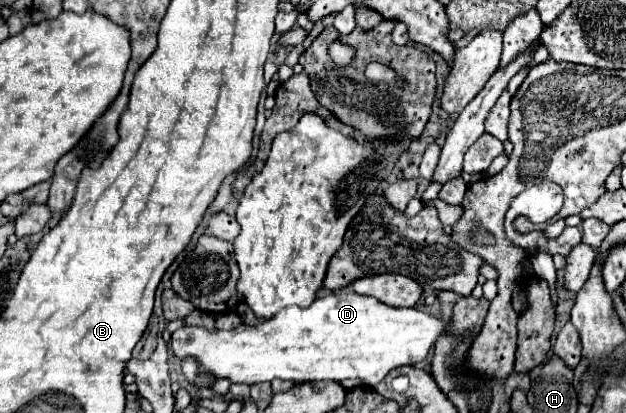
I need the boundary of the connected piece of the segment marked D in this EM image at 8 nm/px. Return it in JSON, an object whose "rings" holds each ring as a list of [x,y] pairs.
{"rings":[[[337,290],[337,292],[331,292],[327,296],[321,296],[317,298],[309,308],[299,308],[299,306],[289,306],[285,310],[279,310],[271,320],[265,320],[265,322],[259,322],[255,326],[237,326],[233,330],[205,330],[205,328],[197,328],[197,326],[183,326],[179,330],[175,330],[171,334],[171,350],[173,354],[179,358],[179,360],[185,360],[185,358],[193,358],[197,362],[197,376],[195,376],[195,386],[199,388],[209,388],[213,386],[215,380],[229,380],[229,382],[243,382],[243,384],[259,384],[259,382],[271,382],[275,378],[281,378],[281,380],[293,380],[295,384],[299,382],[313,382],[313,380],[345,380],[345,378],[357,378],[361,380],[365,386],[375,386],[379,384],[393,368],[399,368],[399,366],[405,366],[405,364],[417,364],[421,362],[427,352],[435,346],[437,338],[441,336],[441,332],[445,332],[445,322],[439,320],[437,316],[431,316],[431,314],[425,314],[417,308],[389,308],[387,304],[371,298],[371,296],[361,296],[361,294],[355,294],[353,290]]]}

